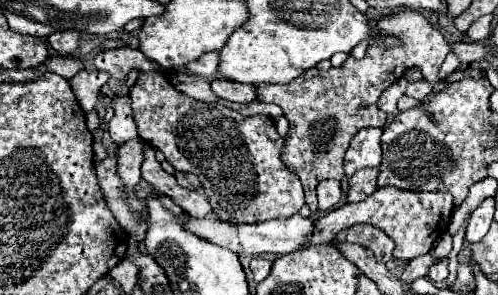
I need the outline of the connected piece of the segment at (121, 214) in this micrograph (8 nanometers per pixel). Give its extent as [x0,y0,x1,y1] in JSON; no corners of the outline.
[95,158,147,242]

